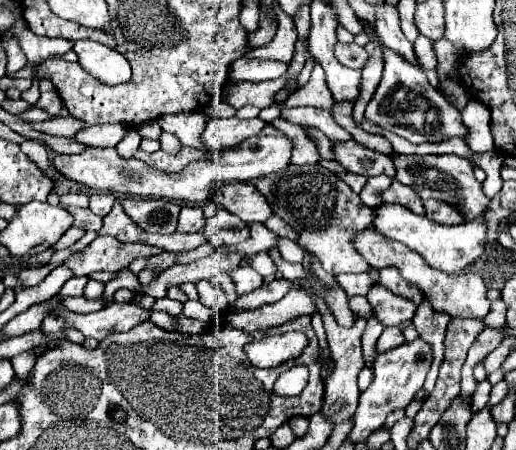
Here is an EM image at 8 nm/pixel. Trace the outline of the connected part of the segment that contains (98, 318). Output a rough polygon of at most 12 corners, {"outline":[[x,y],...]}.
{"outline":[[63,304],[51,310],[85,338],[103,340],[149,320],[137,304],[109,304],[77,314]]}

